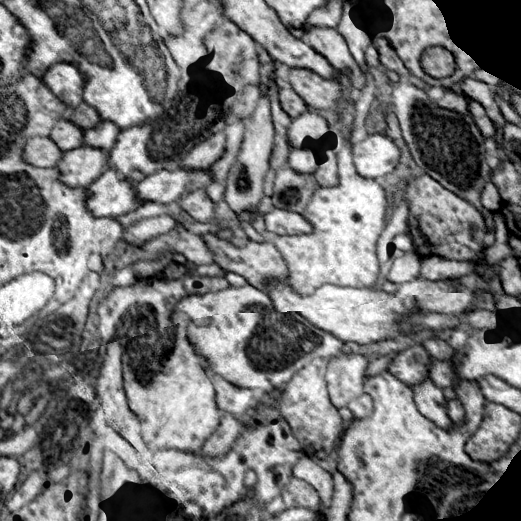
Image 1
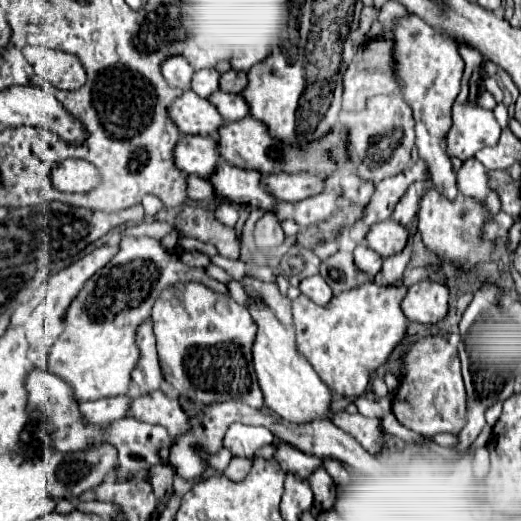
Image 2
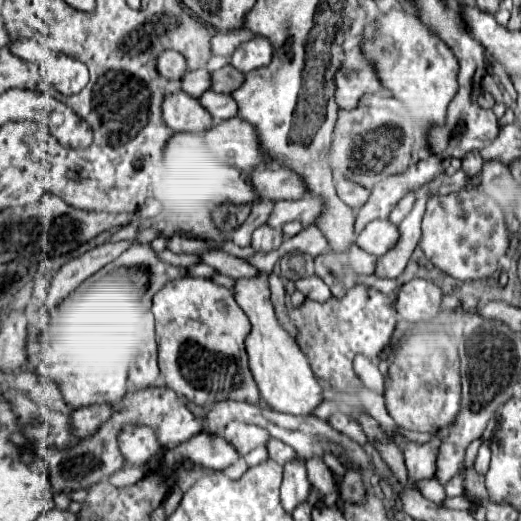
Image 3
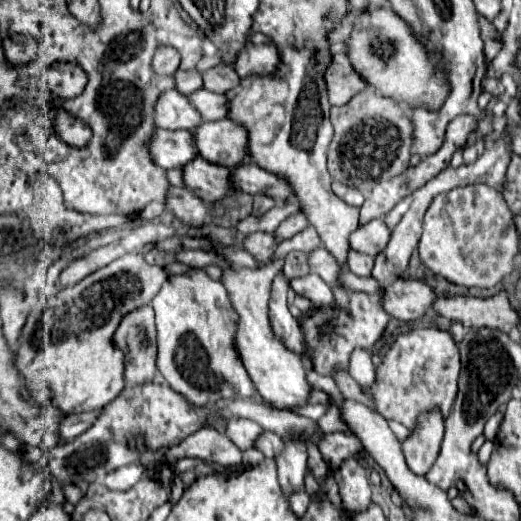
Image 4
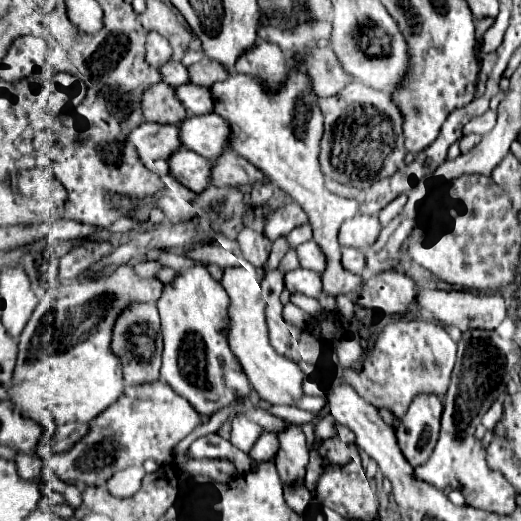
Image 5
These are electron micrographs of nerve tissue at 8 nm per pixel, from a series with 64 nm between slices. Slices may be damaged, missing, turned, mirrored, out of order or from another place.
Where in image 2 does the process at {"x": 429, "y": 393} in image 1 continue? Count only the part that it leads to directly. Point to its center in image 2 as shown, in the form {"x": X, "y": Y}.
{"x": 298, "y": 497}

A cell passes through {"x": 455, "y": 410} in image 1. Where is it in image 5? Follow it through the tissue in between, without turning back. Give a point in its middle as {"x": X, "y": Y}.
{"x": 298, "y": 497}

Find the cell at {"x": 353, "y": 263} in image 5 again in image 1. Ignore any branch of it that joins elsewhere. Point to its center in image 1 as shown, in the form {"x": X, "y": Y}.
{"x": 303, "y": 162}

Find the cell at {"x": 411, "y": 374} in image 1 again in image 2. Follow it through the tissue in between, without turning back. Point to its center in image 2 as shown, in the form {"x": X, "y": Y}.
{"x": 292, "y": 460}

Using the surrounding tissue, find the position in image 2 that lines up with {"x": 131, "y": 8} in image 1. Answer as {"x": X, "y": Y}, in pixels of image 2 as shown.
{"x": 346, "y": 31}

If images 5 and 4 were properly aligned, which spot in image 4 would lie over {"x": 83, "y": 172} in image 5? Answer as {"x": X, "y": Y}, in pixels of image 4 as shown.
{"x": 79, "y": 166}

